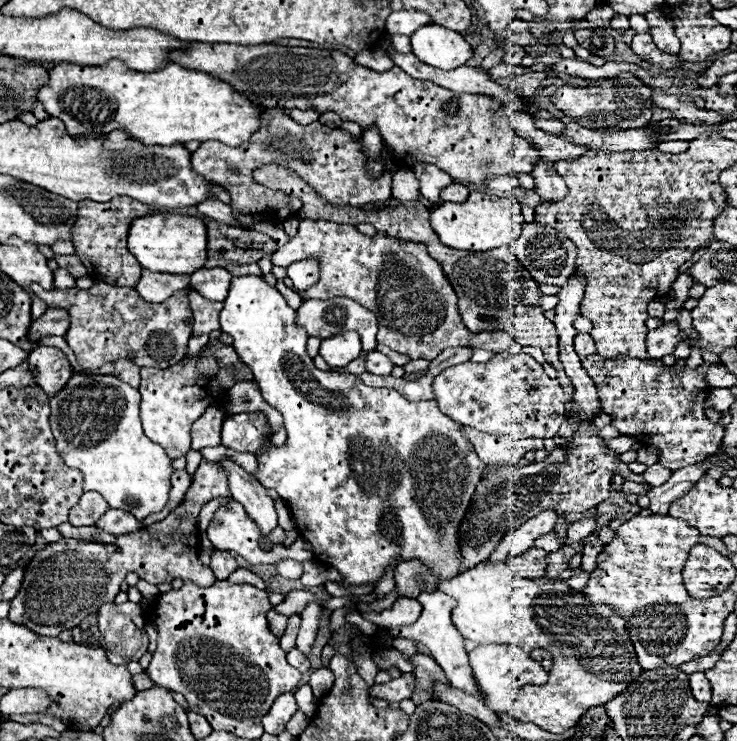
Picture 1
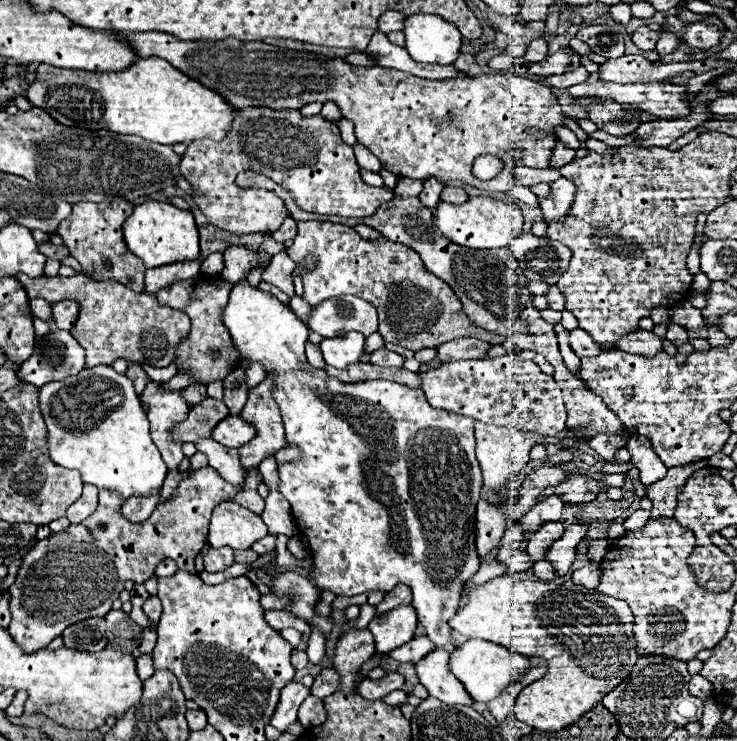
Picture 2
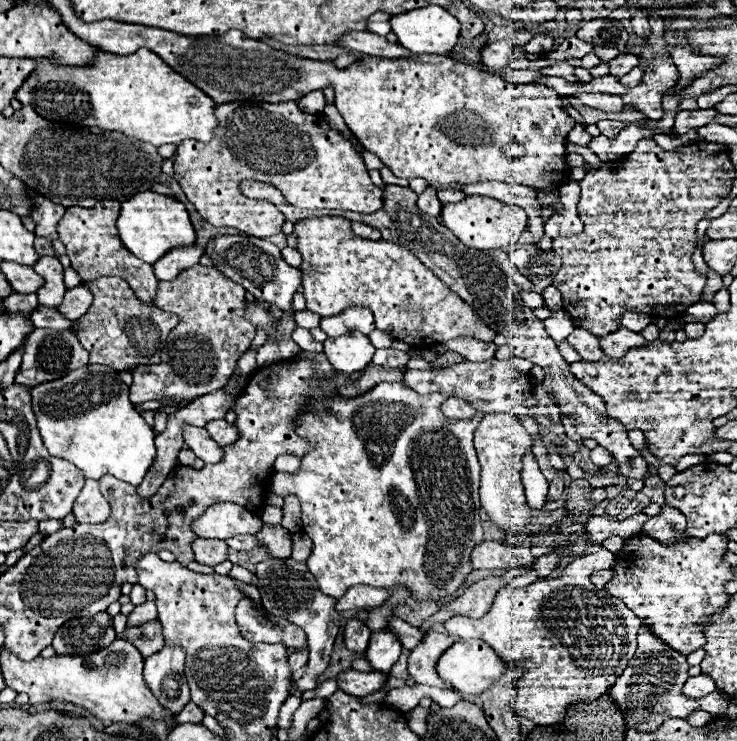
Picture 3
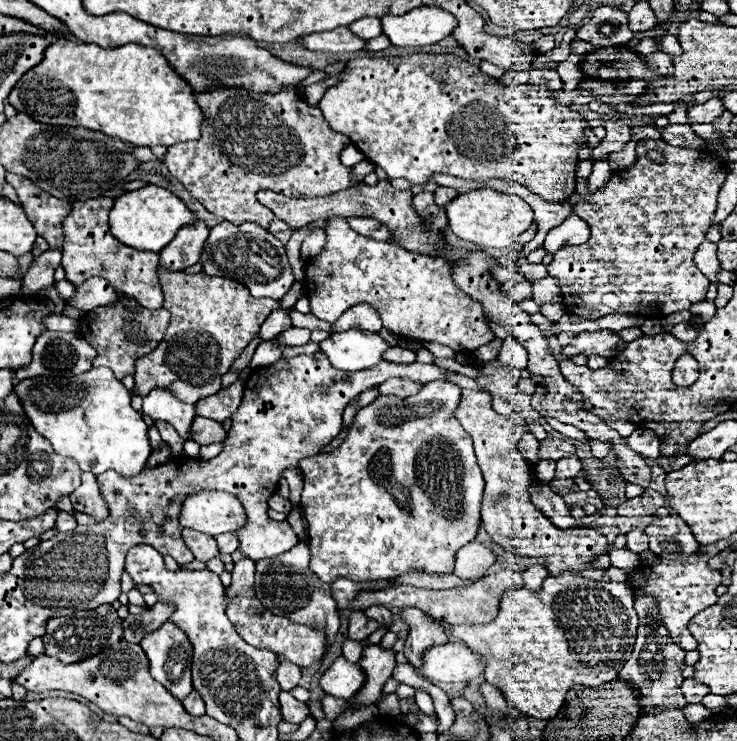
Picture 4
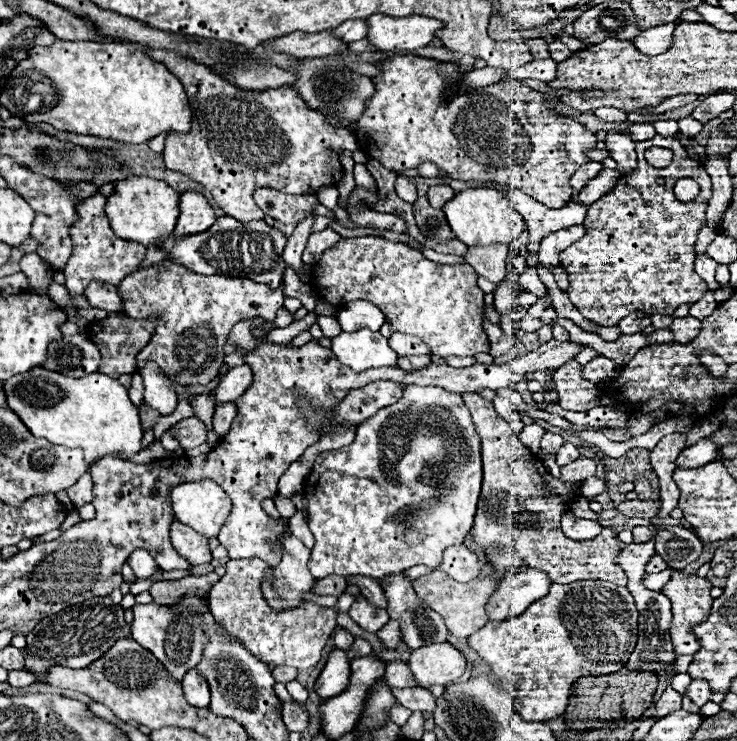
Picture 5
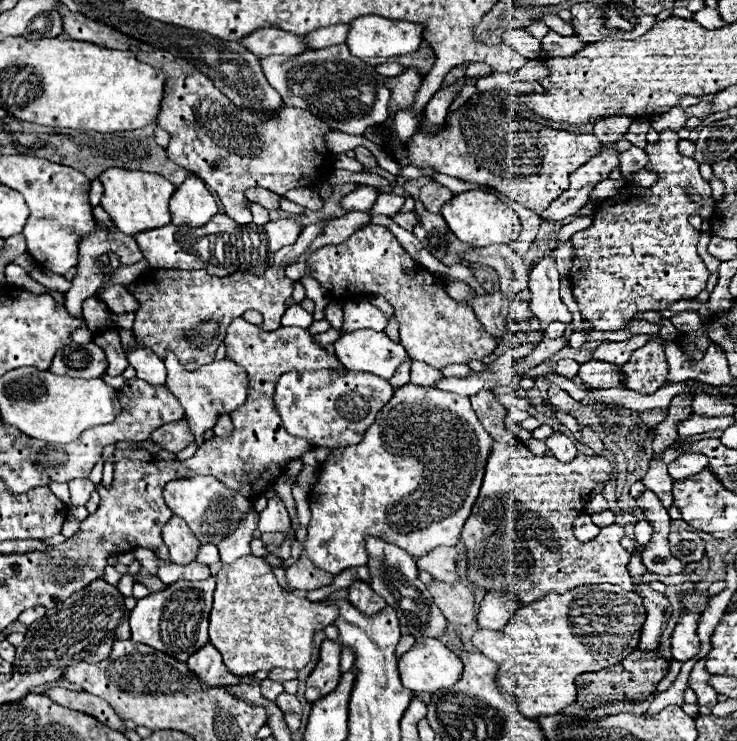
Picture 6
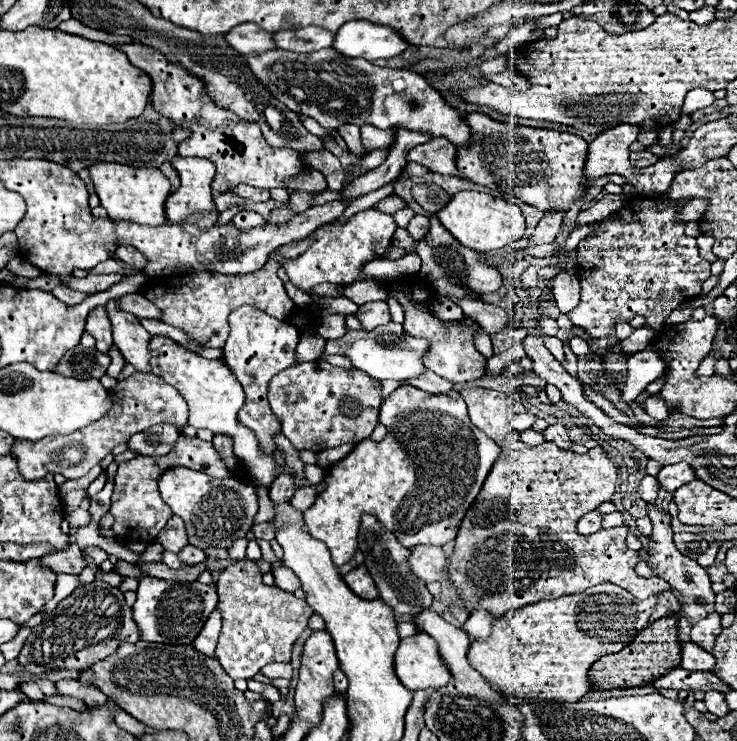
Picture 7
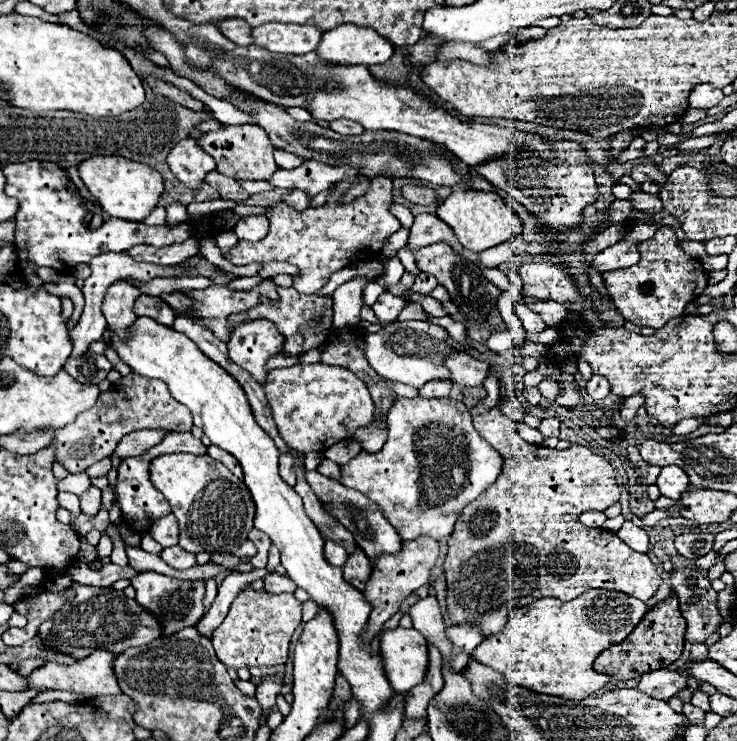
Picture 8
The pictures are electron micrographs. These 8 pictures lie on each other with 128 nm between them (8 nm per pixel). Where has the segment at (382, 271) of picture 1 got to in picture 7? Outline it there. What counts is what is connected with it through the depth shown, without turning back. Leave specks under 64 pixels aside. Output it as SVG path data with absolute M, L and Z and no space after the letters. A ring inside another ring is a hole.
M364 210L358 212L352 220L348 220L346 224L340 226L322 226L314 232L314 242L312 246L300 254L298 258L286 260L284 262L284 270L290 276L290 282L300 288L300 290L308 290L316 284L322 282L330 282L330 284L352 284L362 278L362 270L368 262L374 260L382 260L390 248L392 248L392 236L396 232L398 224L394 222L394 218L390 214L378 212L378 210ZM404 276L404 278L392 280L392 282L382 282L382 286L388 292L392 292L392 296L404 308L404 314L406 314L404 334L428 340L428 352L422 358L422 362L428 370L436 372L438 376L442 376L454 384L472 382L472 380L478 380L486 374L486 358L474 346L474 336L476 336L476 328L478 328L476 320L462 316L460 320L454 320L448 326L446 320L436 318L430 310L430 306L436 300L436 292L432 292L428 282L422 280L420 276Z

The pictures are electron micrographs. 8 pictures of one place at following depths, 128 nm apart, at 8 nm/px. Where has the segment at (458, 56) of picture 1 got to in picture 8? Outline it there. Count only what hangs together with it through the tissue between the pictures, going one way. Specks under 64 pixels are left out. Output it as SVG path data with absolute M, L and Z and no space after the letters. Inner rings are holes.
M342 24L324 32L318 56L336 64L384 64L394 54L394 46L388 38L380 36L372 28Z

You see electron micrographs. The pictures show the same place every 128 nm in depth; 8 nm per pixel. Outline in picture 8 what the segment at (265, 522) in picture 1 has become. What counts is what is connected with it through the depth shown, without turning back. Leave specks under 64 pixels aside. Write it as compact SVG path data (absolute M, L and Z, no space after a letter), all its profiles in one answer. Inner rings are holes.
M118 280L108 288L106 298L102 302L102 312L104 312L106 320L108 320L108 328L112 332L116 332L116 336L120 340L130 338L128 332L130 332L132 324L138 318L132 312L132 304L134 304L136 296L140 296L140 290L136 290L134 286Z

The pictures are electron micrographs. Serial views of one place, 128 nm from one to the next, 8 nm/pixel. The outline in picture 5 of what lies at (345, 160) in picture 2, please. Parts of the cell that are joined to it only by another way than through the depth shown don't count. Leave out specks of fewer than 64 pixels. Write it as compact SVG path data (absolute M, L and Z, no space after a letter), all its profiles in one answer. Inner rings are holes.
M148 50L148 54L150 54L154 60L166 64L166 68L168 68L172 74L178 76L178 80L182 82L182 86L184 86L184 90L186 90L186 94L188 94L188 100L190 100L190 104L192 104L192 108L194 108L194 112L192 112L192 118L194 118L194 120L192 120L192 130L190 130L188 134L170 134L170 136L166 138L164 164L166 164L168 170L182 172L182 174L188 176L190 180L202 184L202 186L214 196L214 202L218 204L218 208L222 208L228 216L232 216L232 218L236 218L236 220L240 220L240 222L250 222L250 220L244 220L244 206L258 212L258 208L256 208L256 204L254 204L254 198L252 198L252 194L256 192L256 188L276 188L276 190L280 190L280 192L300 196L300 194L308 194L308 192L310 192L310 194L316 194L322 186L324 186L324 188L326 188L326 186L338 186L338 182L342 180L342 174L344 174L344 168L340 166L338 156L340 156L342 150L358 150L358 142L356 142L356 138L352 136L352 132L348 132L346 128L332 128L332 126L328 126L328 124L324 122L324 116L320 116L320 112L312 110L312 108L308 108L306 102L304 102L292 88L288 88L288 86L278 86L278 88L272 88L272 90L266 90L266 92L240 90L240 88L232 86L230 82L226 82L224 78L220 78L218 74L214 74L210 68L204 68L202 64L196 64L196 62L192 62L192 60L184 60L184 58L176 56L176 54L172 54L172 52L166 52L166 50Z

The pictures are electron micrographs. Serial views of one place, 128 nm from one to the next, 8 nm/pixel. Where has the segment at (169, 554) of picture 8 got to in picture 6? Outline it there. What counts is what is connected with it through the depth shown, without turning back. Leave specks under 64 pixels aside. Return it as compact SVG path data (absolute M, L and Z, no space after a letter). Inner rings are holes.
M204 544L202 548L200 548L200 552L198 552L198 558L196 558L200 564L214 564L214 562L218 562L220 560L220 556L218 556L218 548L214 546L214 544Z

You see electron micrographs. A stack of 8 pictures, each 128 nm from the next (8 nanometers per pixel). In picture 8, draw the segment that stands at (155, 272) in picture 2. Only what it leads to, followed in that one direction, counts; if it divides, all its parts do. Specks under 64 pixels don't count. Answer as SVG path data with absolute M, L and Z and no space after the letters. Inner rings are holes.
M192 136L180 140L180 144L176 144L176 148L172 148L172 152L168 154L166 162L174 176L190 190L198 190L204 184L206 174L216 170L216 162L212 160L212 156L202 152L196 146L196 138ZM172 202L166 206L166 214L168 214L168 226L176 226L178 222L186 220L186 206L182 206L180 202Z

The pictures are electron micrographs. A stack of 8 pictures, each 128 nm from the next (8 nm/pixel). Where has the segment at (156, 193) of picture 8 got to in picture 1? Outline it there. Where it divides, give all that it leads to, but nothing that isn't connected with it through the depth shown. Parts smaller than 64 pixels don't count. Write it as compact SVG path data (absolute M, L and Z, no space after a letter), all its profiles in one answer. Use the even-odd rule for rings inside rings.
M160 212L156 216L136 218L128 234L128 250L142 268L162 274L192 274L204 268L208 258L208 230L200 218Z

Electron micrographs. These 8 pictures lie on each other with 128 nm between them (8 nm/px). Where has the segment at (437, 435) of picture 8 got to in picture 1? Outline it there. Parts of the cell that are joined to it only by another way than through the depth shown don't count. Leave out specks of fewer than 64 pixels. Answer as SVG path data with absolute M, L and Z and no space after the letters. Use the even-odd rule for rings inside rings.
M234 276L228 296L224 300L224 308L220 312L220 326L226 334L230 334L234 338L234 350L238 352L240 360L252 368L254 378L260 386L262 398L274 406L282 416L284 416L284 426L288 430L288 438L282 446L274 446L270 444L260 456L258 456L258 470L256 470L256 478L264 488L272 488L276 490L288 504L290 510L298 522L298 532L300 536L312 544L314 556L322 562L330 562L330 566L338 568L344 576L344 580L340 582L342 586L358 586L358 584L372 584L378 582L380 576L384 574L384 568L390 566L390 562L396 556L402 556L402 560L412 560L412 558L420 558L424 560L436 574L440 574L440 580L450 580L454 576L460 574L460 550L458 550L458 526L466 514L466 508L470 504L470 498L474 494L474 488L478 484L478 480L484 476L486 464L476 456L476 452L472 452L472 446L468 444L468 440L464 440L462 432L460 432L460 424L456 424L452 418L448 418L446 414L442 414L438 410L436 400L420 400L420 402L410 402L404 396L400 396L398 392L390 390L390 388L370 388L364 386L360 378L354 376L346 376L346 374L338 374L338 372L322 372L314 366L312 358L306 354L306 338L304 332L300 332L296 328L296 310L290 308L286 304L286 300L282 298L282 294L270 286L262 276ZM434 590L434 592L422 592L418 602L422 604L422 614L420 618L410 624L410 626L404 626L404 628L392 628L388 634L392 638L398 638L398 636L404 636L404 638L410 638L410 640L418 640L422 642L430 654L434 656L434 660L442 666L444 674L448 676L450 684L454 688L460 688L462 692L466 694L472 694L476 696L478 700L484 702L484 696L478 688L478 682L474 680L472 672L470 672L470 664L468 664L468 652L464 650L464 638L460 636L460 632L456 632L456 628L452 628L452 620L450 620L450 612L452 608L456 606L456 600L452 600L450 596L444 596L444 592L440 590Z

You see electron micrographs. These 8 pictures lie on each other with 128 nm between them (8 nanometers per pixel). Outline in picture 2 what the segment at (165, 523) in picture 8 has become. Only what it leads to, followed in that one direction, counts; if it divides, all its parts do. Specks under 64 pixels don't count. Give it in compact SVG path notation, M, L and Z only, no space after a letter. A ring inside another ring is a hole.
M210 548L208 554L204 556L206 572L222 572L232 564L234 564L232 548Z

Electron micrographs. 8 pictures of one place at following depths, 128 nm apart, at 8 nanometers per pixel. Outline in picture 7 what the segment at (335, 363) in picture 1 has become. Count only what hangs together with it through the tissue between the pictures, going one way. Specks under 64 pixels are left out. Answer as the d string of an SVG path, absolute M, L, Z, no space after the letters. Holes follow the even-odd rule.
M388 322L384 326L378 326L372 332L364 330L350 330L338 340L328 340L324 348L324 356L328 354L340 354L352 360L352 366L368 372L368 376L376 380L408 380L416 378L424 372L422 364L422 354L426 352L428 342L420 338L410 338L402 334L402 324Z

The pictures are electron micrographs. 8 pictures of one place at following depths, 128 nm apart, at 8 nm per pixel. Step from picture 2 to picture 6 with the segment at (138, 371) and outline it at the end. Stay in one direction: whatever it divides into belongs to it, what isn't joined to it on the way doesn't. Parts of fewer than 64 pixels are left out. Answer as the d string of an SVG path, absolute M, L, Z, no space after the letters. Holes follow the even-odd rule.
M322 222L306 226L296 244L284 246L274 256L274 266L266 270L264 278L252 274L232 274L232 276L212 276L202 270L146 270L138 280L126 284L128 292L138 300L134 334L142 348L150 348L162 360L166 350L172 350L180 364L194 362L198 366L210 364L216 356L218 346L226 338L228 324L242 316L246 310L258 310L264 314L262 330L280 328L280 318L286 312L286 302L292 296L294 282L284 274L284 260L296 260L308 250L314 236L320 234Z

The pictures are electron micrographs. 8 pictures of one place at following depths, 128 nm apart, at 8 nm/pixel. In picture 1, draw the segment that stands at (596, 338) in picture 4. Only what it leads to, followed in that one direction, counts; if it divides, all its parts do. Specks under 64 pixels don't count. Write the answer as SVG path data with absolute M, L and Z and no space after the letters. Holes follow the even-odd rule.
M668 322L668 324L662 324L660 328L656 328L656 330L652 330L648 334L646 346L648 346L648 354L660 360L660 358L672 354L674 348L678 344L682 344L682 342L692 346L692 340L678 328L678 324L676 322Z

